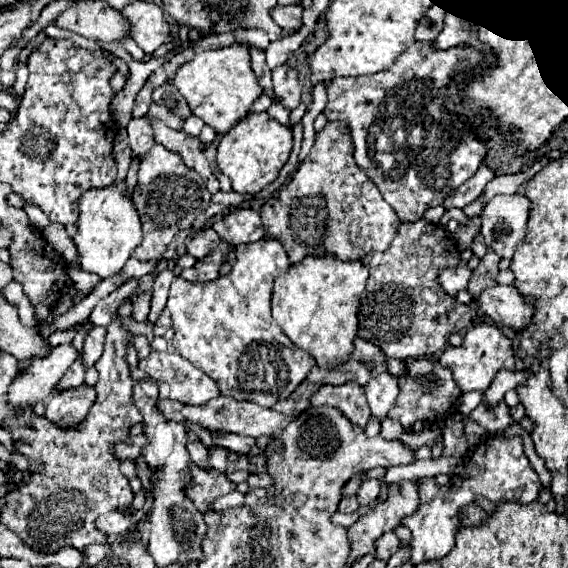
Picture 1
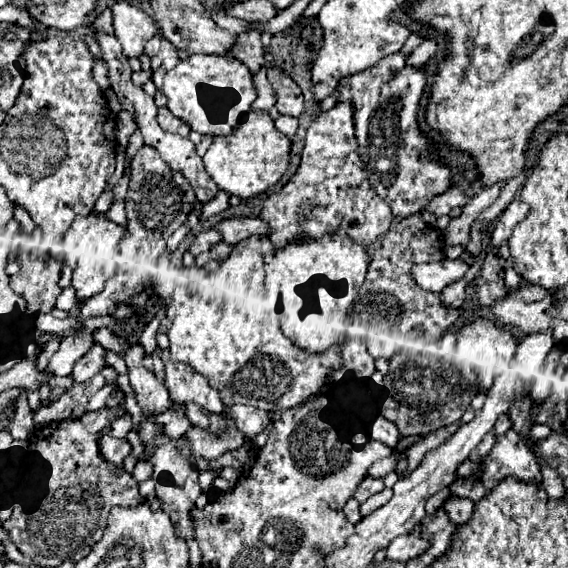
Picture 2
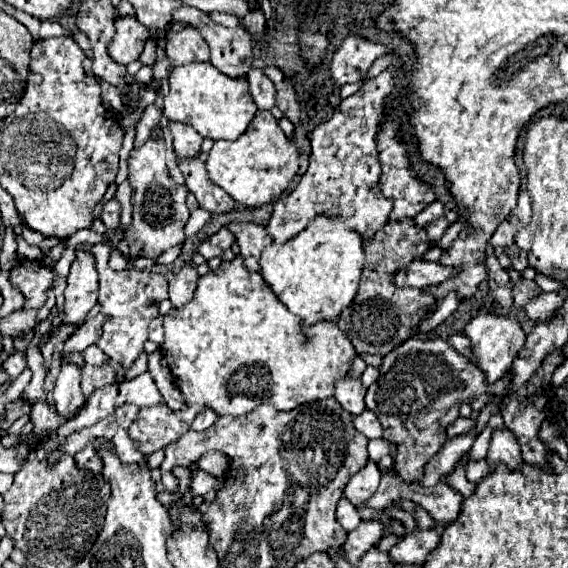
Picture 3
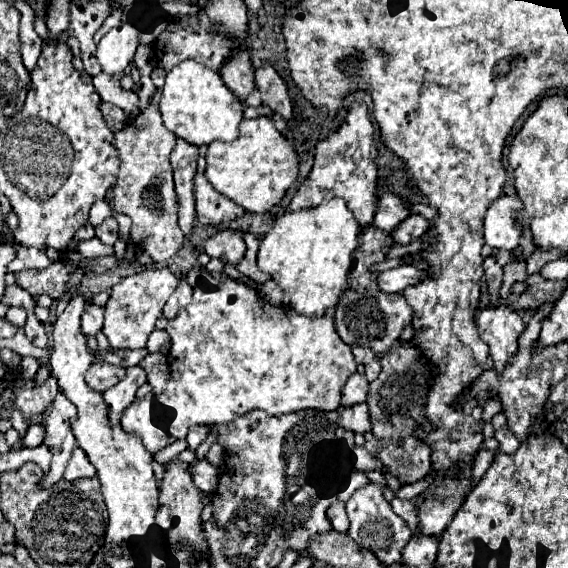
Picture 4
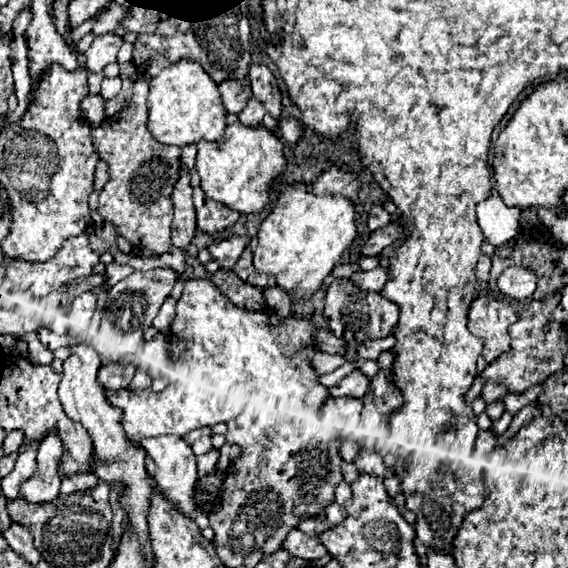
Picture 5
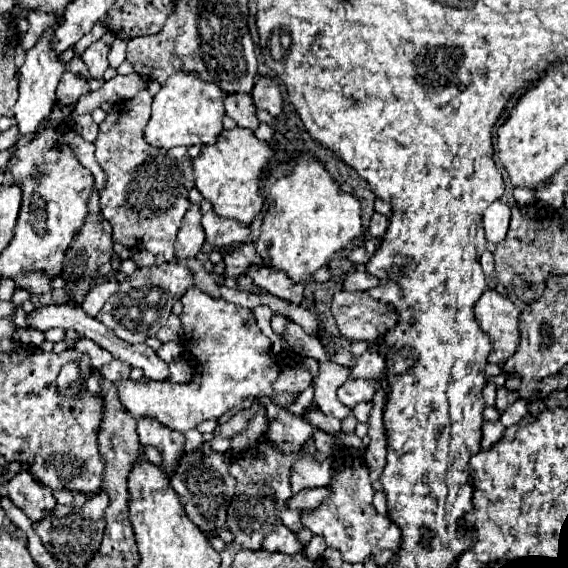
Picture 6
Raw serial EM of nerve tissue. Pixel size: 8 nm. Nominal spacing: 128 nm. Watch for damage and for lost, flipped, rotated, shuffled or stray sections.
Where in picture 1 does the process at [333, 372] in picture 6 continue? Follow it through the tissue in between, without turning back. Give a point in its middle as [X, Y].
[392, 430]

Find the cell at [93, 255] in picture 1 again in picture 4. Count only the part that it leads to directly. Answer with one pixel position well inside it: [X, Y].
[129, 488]

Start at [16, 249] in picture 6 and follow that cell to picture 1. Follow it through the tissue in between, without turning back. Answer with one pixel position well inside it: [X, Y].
[60, 145]

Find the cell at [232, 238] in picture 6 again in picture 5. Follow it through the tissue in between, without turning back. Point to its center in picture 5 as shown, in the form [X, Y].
[214, 217]

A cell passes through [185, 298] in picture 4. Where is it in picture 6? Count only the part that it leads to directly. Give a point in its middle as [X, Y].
[173, 333]

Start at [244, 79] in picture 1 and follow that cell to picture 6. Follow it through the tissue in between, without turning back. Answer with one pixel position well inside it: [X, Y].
[187, 112]

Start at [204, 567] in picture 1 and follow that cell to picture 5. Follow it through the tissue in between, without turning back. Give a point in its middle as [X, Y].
[290, 464]

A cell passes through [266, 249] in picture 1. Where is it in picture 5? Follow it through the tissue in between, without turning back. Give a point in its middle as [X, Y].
[221, 354]

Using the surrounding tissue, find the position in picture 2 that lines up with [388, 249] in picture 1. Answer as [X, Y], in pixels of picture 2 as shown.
[383, 248]

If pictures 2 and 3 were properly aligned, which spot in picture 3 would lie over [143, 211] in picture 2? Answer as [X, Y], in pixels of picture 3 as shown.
[148, 212]

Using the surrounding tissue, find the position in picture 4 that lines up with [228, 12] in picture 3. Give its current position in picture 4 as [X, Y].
[228, 12]

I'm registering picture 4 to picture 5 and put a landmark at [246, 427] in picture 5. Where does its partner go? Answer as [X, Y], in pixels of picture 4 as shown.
[240, 426]

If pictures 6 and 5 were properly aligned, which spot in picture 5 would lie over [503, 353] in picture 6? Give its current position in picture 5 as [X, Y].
[498, 351]

